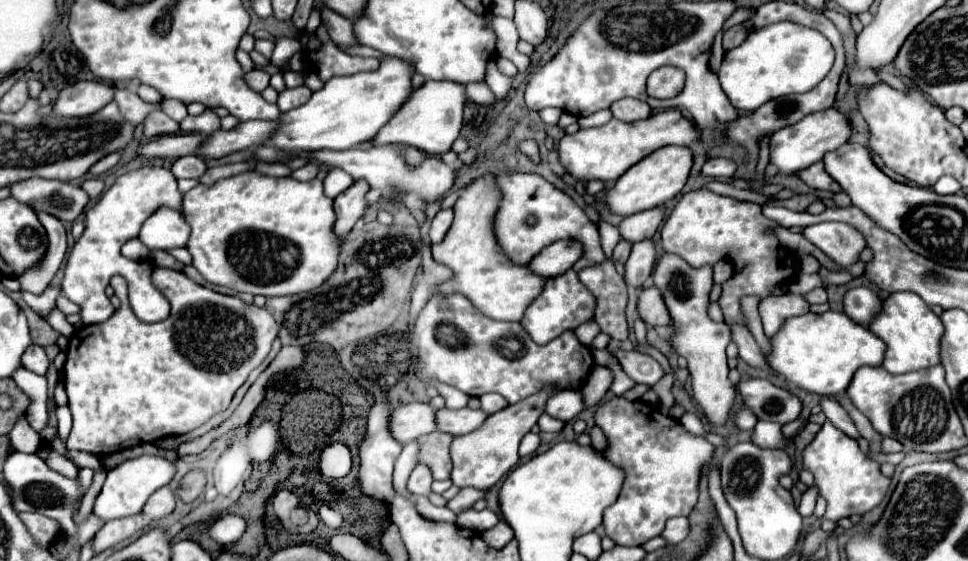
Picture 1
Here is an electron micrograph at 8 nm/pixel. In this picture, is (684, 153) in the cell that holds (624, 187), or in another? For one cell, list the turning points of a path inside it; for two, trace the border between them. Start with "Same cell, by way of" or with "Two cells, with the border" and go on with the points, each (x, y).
Same cell, by way of (645, 183), (672, 172)

